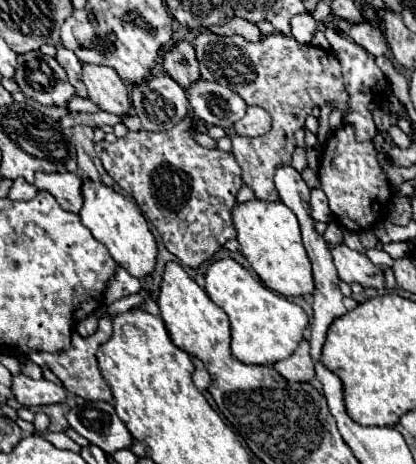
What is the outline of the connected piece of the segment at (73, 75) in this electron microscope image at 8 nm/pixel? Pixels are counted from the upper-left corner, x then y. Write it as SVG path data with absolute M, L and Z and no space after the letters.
M59 47L55 59L65 69L65 73L69 77L69 83L75 87L75 95L77 97L87 97L87 89L85 89L85 85L81 81L81 61L75 57L75 53L71 53L69 49Z

